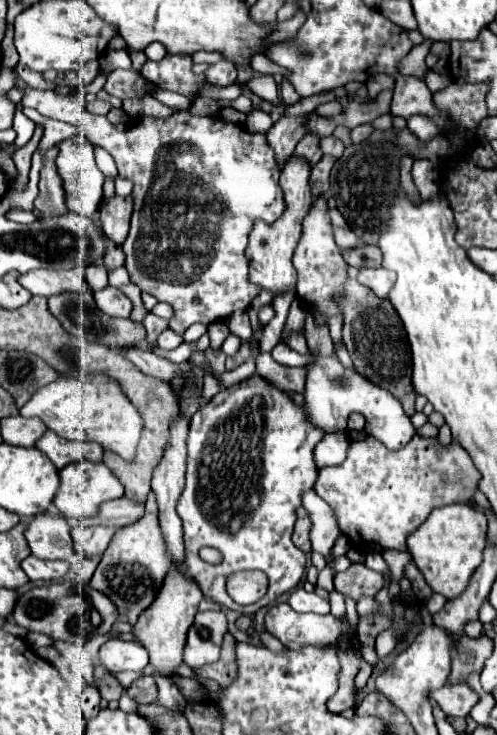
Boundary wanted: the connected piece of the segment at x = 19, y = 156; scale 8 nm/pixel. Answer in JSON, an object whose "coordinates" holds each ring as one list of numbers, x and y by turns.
{"coordinates":[[36,125,30,141,14,153,12,159,14,159,14,165,18,169,18,181,14,183,14,187,10,189,10,193,20,193,20,191,26,189,26,185,28,185,28,171,30,171,30,159,32,159,32,153,37,149,42,135,43,127]]}

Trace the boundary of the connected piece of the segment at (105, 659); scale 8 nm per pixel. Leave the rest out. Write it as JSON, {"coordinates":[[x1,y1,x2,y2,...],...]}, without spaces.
{"coordinates":[[106,641,100,647,100,661,102,665,112,671,136,671,142,673,148,665,148,651,138,641]]}

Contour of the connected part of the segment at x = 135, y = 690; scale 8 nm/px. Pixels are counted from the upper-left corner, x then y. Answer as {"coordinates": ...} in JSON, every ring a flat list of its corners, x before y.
{"coordinates":[[140,675,130,687,128,687,128,697,132,697,136,703,156,703,156,681,150,675]]}

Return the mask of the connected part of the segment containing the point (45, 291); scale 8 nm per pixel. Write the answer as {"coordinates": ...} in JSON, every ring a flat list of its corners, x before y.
{"coordinates":[[32,269,18,277,18,283,28,289,32,295,58,295,64,291,76,291,86,293,90,291,86,279,82,273,74,269]]}

